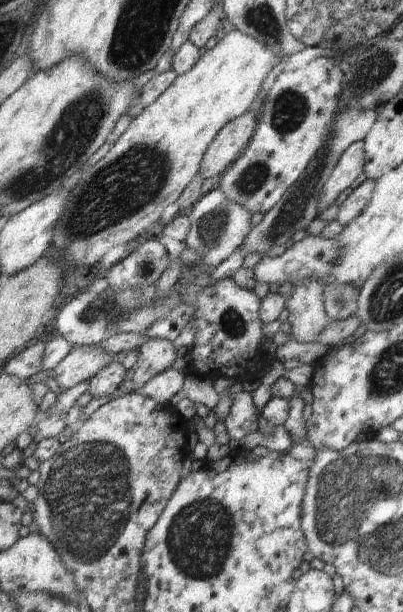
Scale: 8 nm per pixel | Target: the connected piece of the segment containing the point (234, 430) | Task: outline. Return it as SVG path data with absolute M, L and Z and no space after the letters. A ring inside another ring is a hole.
M240 381L230 385L228 391L232 396L232 405L224 421L227 433L232 439L244 439L246 435L256 431L259 412L254 407L252 393L244 391Z

